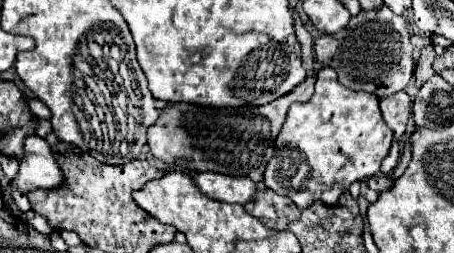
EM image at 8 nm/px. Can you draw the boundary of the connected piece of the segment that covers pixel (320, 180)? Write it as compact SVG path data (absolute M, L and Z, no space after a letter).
M324 67L316 75L316 91L308 103L294 103L288 111L288 117L282 125L282 131L276 139L276 153L270 159L266 173L264 173L264 185L272 189L278 195L286 195L298 205L300 209L310 207L314 201L324 201L326 205L336 205L338 197L358 179L372 177L380 171L382 159L388 155L394 131L384 123L380 107L380 99L374 97L374 93L364 91L352 91L344 87L338 79L334 69Z

